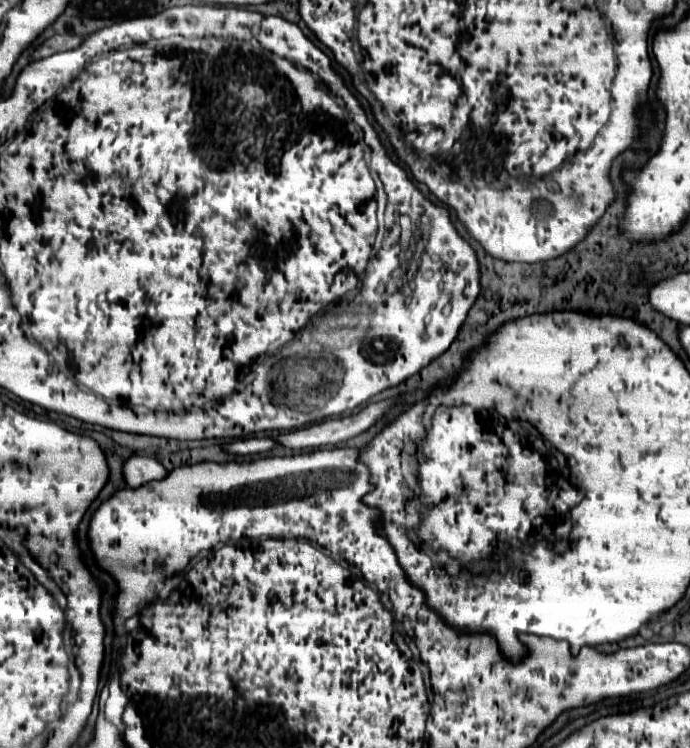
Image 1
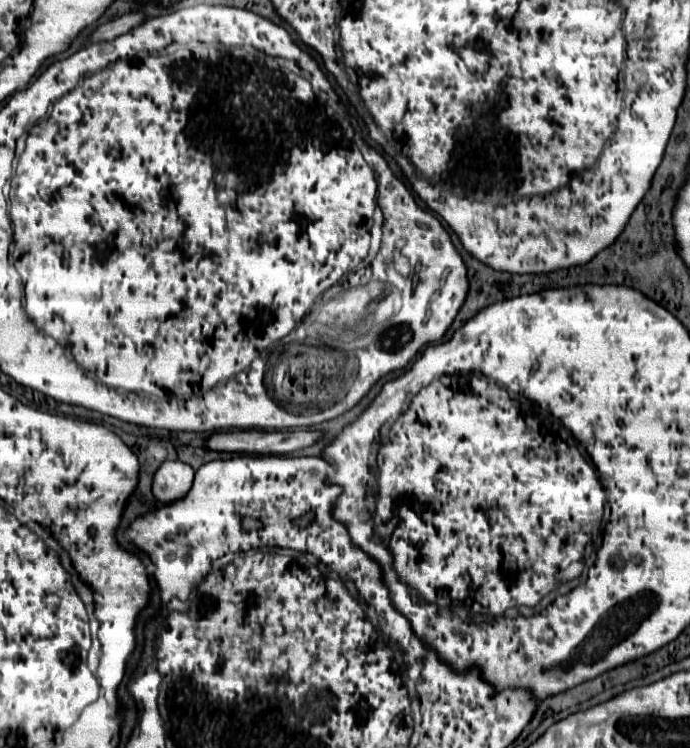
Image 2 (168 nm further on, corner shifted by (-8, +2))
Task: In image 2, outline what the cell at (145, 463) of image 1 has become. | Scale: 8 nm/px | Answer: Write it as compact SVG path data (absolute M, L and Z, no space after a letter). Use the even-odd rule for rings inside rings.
M165 461L153 477L153 493L163 505L179 501L185 493L189 493L193 477L195 471L191 465L181 461Z

